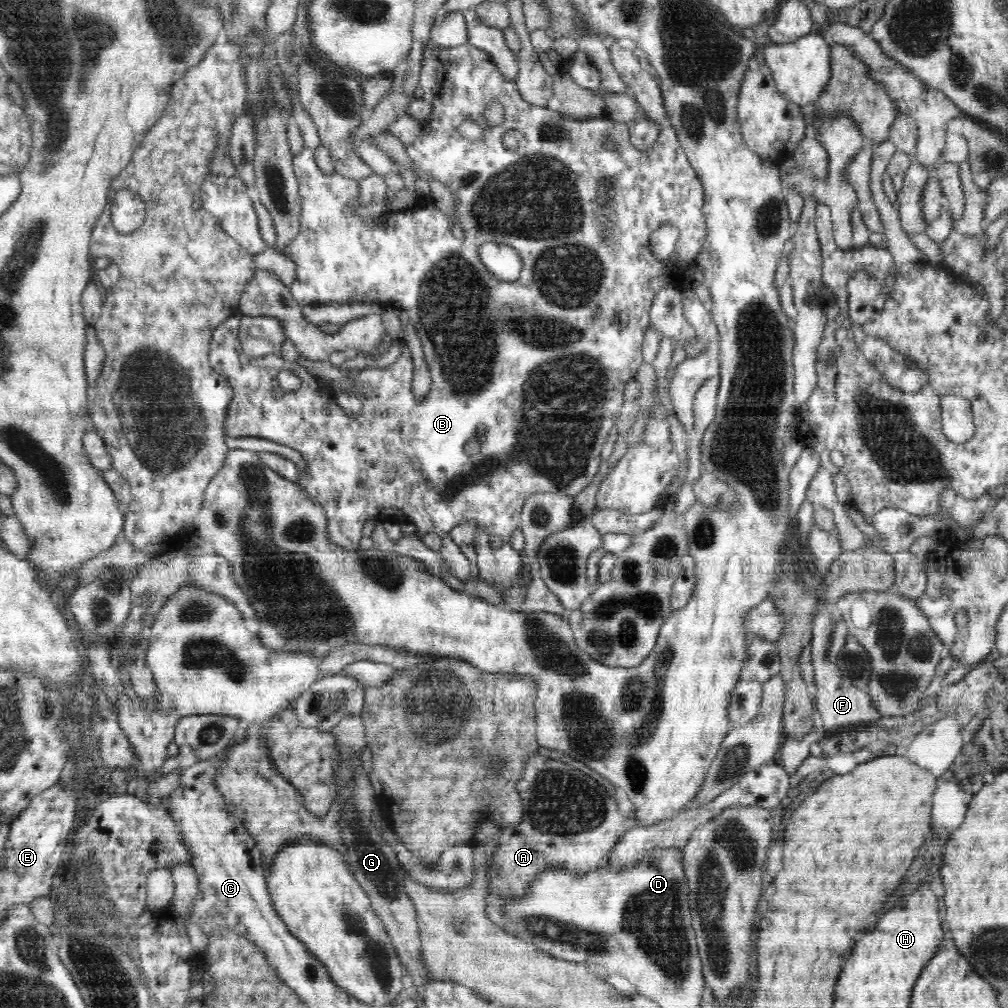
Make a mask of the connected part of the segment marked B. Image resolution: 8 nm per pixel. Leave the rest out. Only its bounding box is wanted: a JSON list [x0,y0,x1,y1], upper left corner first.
[209,40,707,612]

